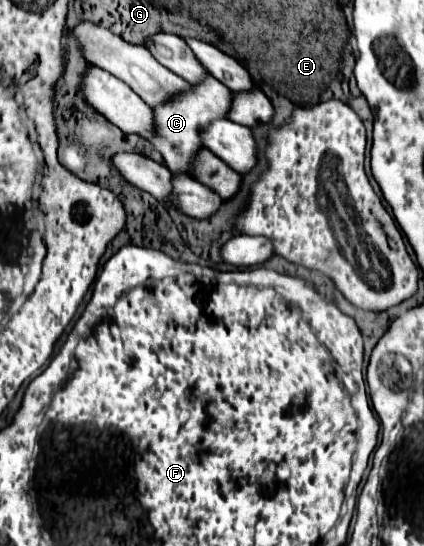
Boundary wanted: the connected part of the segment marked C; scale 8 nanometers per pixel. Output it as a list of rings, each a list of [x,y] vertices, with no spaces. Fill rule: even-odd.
[[[206,75],[198,85],[190,85],[186,93],[178,93],[178,97],[170,97],[170,101],[162,101],[162,105],[154,105],[154,133],[146,137],[146,141],[162,153],[166,167],[172,173],[190,173],[190,159],[198,149],[202,149],[202,143],[198,139],[198,127],[212,121],[212,119],[224,119],[226,111],[230,107],[230,89],[222,85],[212,75]]]

